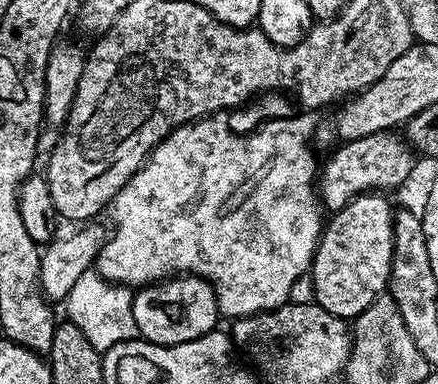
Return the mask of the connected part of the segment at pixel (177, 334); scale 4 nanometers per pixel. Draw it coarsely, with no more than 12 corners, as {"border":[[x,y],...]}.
{"border":[[177,275],[132,296],[139,338],[163,347],[217,326],[212,284]]}

